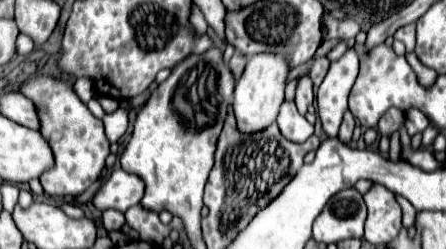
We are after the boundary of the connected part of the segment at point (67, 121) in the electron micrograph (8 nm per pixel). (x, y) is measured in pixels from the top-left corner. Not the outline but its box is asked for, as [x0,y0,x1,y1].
[19,73,109,197]

